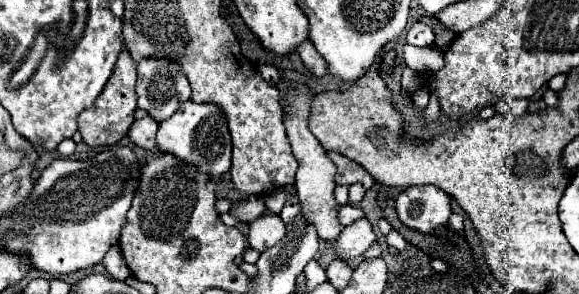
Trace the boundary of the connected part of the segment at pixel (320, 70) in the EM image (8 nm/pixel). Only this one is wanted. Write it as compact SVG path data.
M310 41L300 43L296 51L298 51L300 59L304 61L306 69L308 69L312 75L316 75L316 77L324 77L324 75L328 73L328 71L326 71L326 61L318 55L318 51L314 49L314 45L312 45Z

